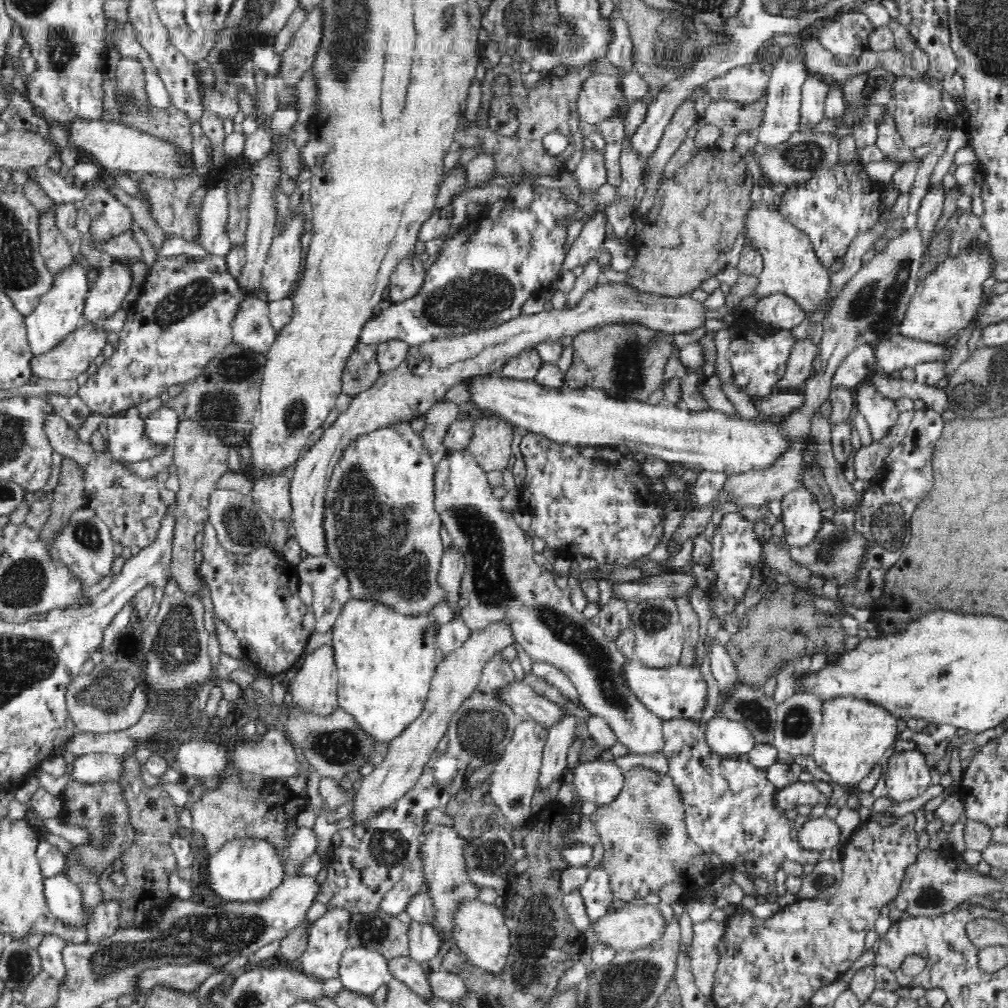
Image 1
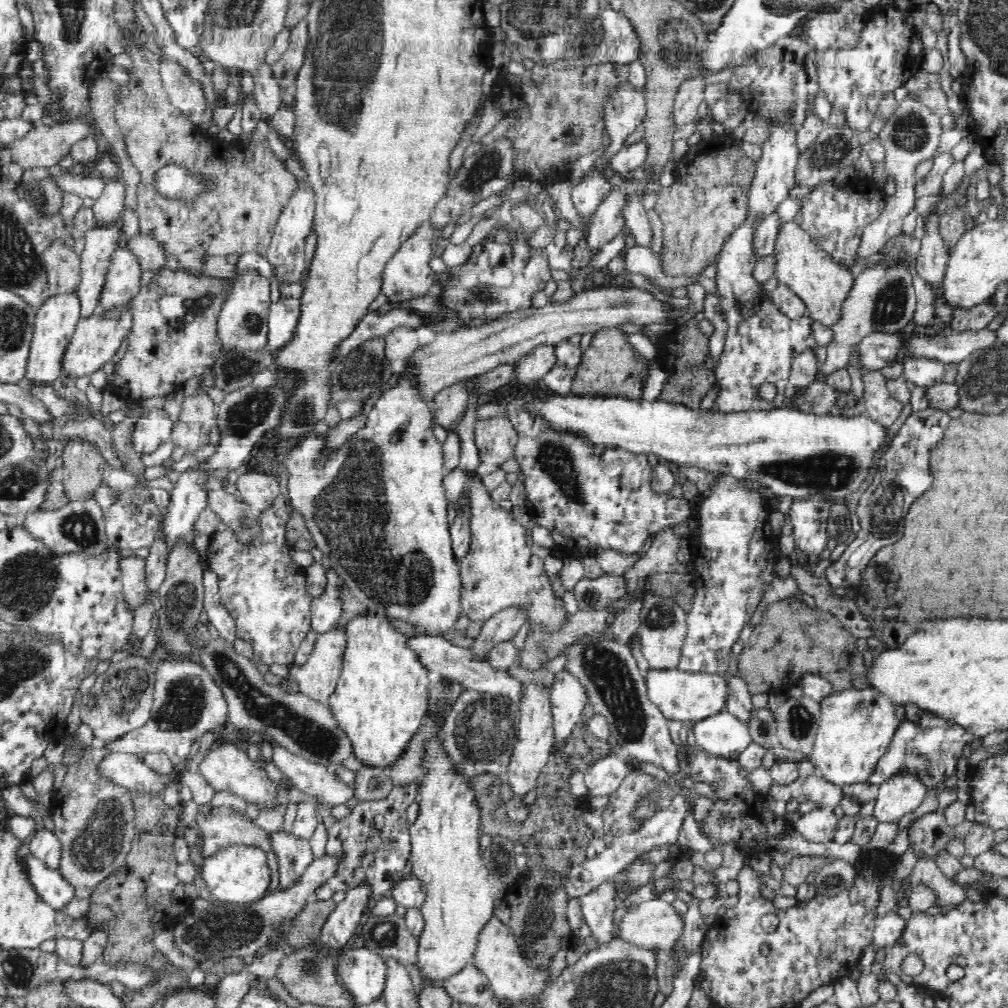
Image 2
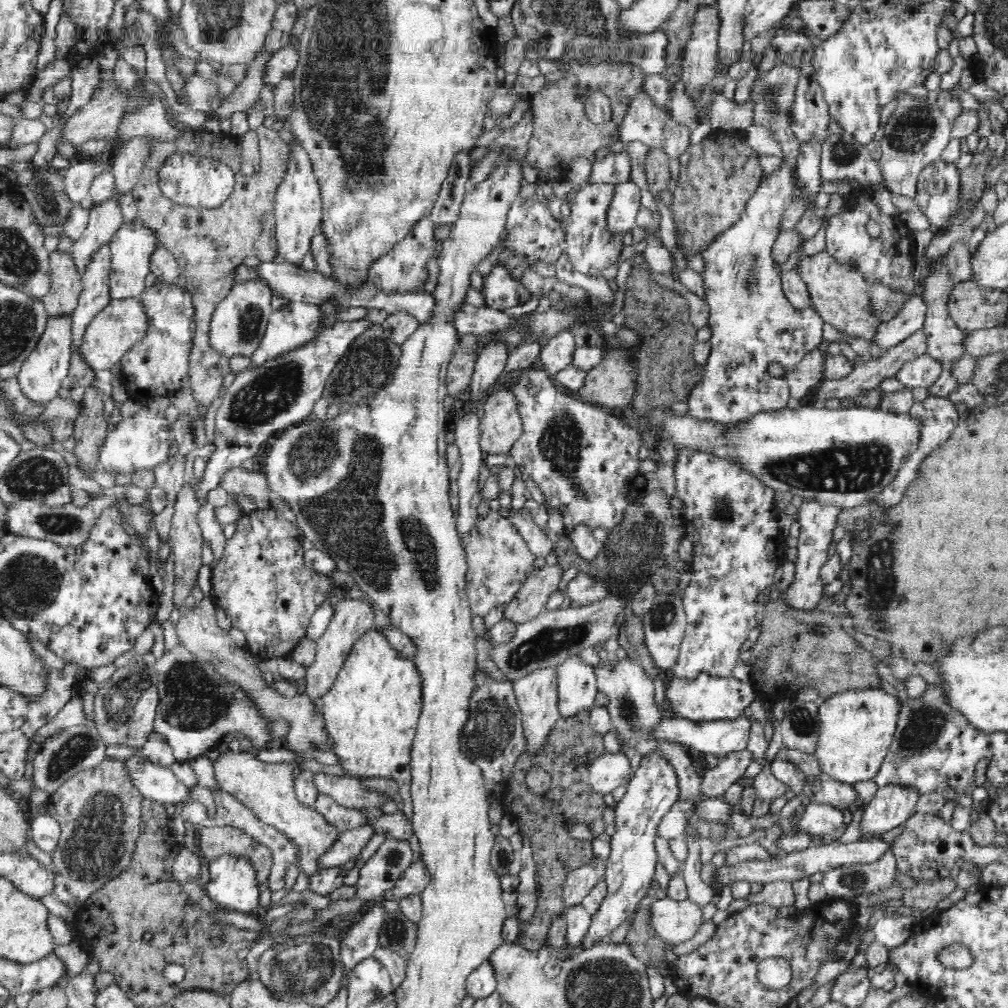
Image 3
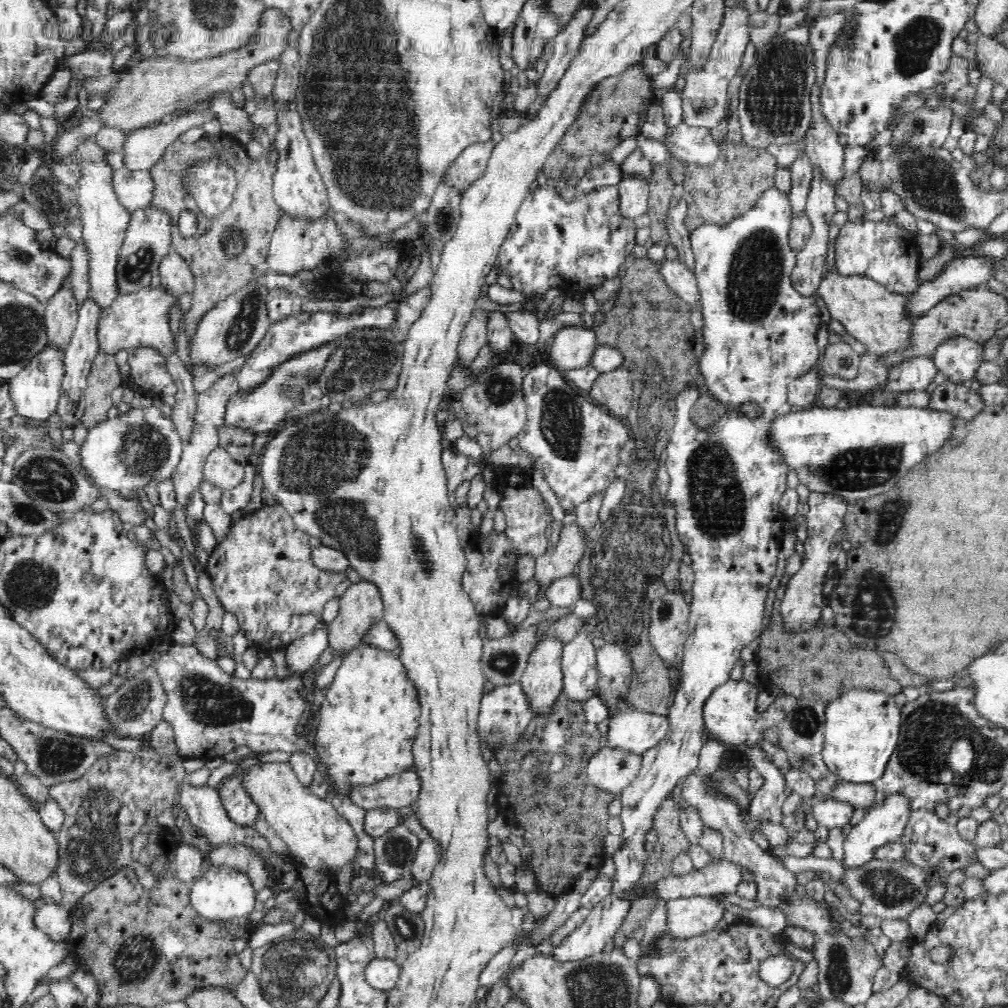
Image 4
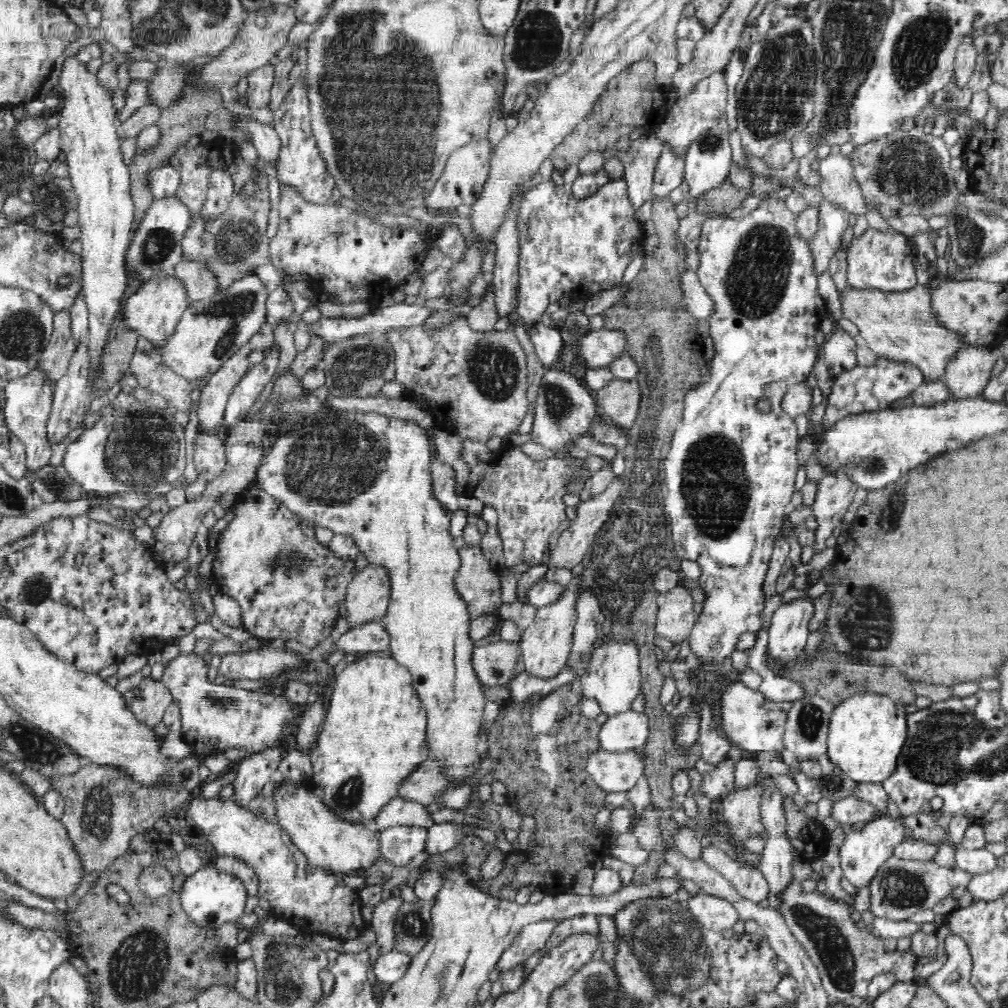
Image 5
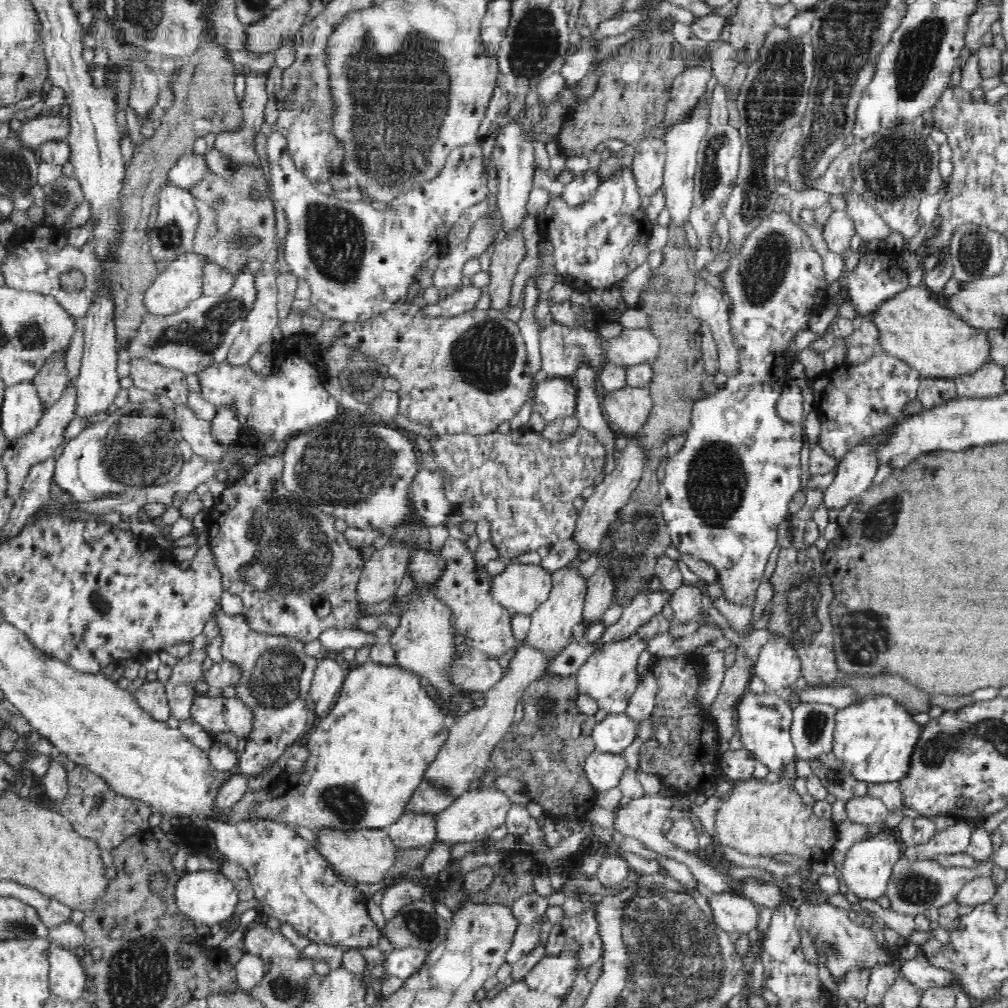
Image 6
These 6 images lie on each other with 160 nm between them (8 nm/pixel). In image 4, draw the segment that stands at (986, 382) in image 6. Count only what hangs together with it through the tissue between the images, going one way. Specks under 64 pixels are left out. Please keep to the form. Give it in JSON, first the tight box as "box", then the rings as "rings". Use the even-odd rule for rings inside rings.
{"box":[932,336,986,386],"rings":[[[958,336],[937,348],[932,356],[939,378],[951,384],[970,386],[980,365],[985,362],[986,345]]]}

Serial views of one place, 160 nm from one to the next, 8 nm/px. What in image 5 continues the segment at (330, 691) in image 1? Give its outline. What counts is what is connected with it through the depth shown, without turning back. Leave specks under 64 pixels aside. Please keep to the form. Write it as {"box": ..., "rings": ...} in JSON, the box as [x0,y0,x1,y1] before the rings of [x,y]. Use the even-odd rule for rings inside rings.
{"box":[345,562,392,629],"rings":[[[369,562],[357,571],[345,596],[348,628],[353,629],[360,623],[384,617],[390,602],[390,592],[392,581],[386,565]]]}

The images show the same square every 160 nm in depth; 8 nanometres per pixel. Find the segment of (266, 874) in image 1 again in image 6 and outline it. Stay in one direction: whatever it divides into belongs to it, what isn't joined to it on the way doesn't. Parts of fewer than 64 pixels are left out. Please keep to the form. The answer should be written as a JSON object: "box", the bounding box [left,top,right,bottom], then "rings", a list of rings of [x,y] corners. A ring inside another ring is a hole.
{"box":[175,871,238,927],"rings":[[[198,871],[182,875],[175,883],[176,905],[183,916],[188,917],[196,924],[205,924],[208,927],[220,924],[234,915],[238,905],[238,890],[234,883],[221,874],[220,871]]]}

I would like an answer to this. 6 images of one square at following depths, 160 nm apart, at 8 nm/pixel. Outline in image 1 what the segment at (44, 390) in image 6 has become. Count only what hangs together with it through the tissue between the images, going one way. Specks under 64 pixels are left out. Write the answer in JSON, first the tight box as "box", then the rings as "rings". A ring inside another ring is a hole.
{"box":[39,209,75,276],"rings":[[[53,209],[40,216],[40,244],[39,251],[44,259],[47,269],[54,276],[68,270],[74,264],[75,257],[70,249],[68,238],[56,226]]]}

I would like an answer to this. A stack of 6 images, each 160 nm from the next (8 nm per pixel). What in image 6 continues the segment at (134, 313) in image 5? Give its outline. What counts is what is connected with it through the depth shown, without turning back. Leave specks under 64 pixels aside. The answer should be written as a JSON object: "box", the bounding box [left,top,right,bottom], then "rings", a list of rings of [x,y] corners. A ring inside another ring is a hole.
{"box":[146,251,206,315],"rings":[[[186,251],[179,254],[173,261],[167,262],[165,269],[160,271],[154,282],[146,290],[146,307],[148,313],[155,315],[169,315],[182,310],[190,302],[202,297],[204,289],[204,266],[206,266],[206,256],[196,253],[196,251]]]}

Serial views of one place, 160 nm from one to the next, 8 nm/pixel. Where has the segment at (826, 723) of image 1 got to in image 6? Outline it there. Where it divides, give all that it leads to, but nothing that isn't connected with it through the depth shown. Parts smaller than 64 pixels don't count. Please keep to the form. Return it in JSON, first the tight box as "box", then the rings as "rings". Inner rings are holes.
{"box":[833,695,922,784],"rings":[[[876,695],[862,698],[860,702],[838,710],[834,728],[833,753],[842,760],[856,780],[868,784],[898,782],[910,772],[912,754],[922,736],[922,725],[914,721],[910,711],[888,695]]]}

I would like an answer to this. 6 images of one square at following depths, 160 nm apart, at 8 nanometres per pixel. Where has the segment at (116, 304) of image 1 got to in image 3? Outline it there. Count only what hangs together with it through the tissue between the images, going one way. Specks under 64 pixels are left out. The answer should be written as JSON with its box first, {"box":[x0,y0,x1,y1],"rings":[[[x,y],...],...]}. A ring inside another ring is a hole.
{"box":[107,216,161,298],"rings":[[[137,216],[131,221],[123,220],[118,230],[112,235],[107,245],[111,252],[111,267],[109,274],[109,294],[111,298],[136,298],[147,289],[146,276],[150,274],[150,260],[154,250],[161,246],[158,231],[150,229],[142,217]]]}

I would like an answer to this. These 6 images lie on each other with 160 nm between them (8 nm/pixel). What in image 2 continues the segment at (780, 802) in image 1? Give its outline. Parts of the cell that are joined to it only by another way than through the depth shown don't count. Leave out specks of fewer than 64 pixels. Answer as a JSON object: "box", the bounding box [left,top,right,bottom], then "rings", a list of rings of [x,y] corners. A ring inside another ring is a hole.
{"box":[767,774,845,808],"rings":[[[820,774],[810,775],[809,777],[799,775],[792,784],[781,785],[772,782],[767,794],[767,797],[782,800],[785,803],[796,798],[800,802],[810,800],[822,807],[829,808],[838,806],[845,796],[840,785],[826,780]]]}

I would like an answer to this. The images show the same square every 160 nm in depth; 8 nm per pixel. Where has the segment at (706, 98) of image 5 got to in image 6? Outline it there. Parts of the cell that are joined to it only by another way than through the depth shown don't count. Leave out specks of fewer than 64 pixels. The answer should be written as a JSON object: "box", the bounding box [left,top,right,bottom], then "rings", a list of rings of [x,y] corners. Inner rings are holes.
{"box":[662,99,710,228],"rings":[[[700,99],[698,107],[692,110],[690,118],[682,124],[672,126],[664,141],[667,147],[667,161],[663,174],[662,191],[665,196],[665,208],[670,213],[671,221],[674,228],[684,228],[690,220],[690,212],[693,204],[694,180],[698,175],[697,172],[697,155],[699,154],[699,145],[701,140],[706,136],[709,125],[708,118],[710,115],[710,103],[706,99]]]}

